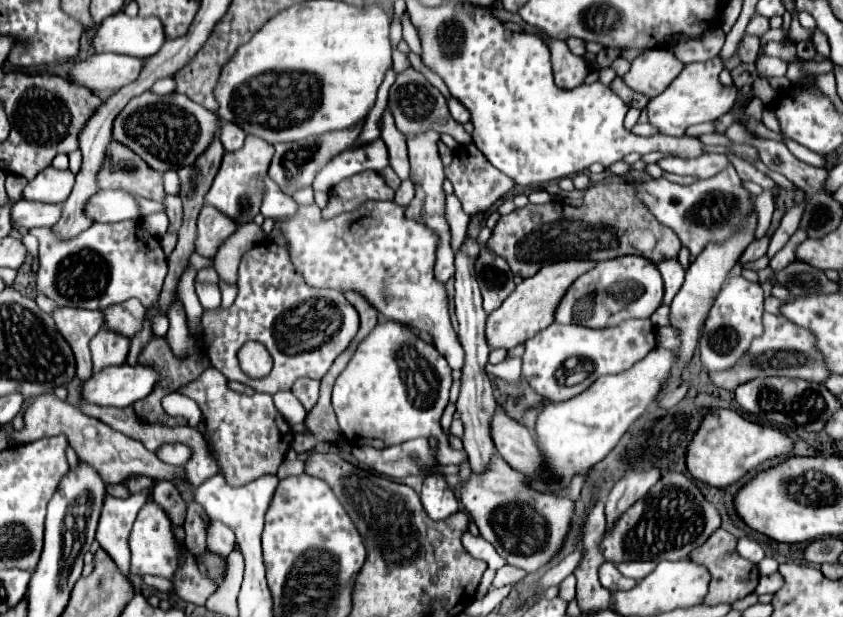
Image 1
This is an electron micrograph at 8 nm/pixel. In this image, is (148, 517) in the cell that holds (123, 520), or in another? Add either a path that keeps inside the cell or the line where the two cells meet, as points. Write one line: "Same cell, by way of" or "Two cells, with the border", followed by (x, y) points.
Two cells, with the border (130, 573), (131, 553), (129, 546), (129, 538), (134, 523), (136, 522), (139, 510), (141, 510), (141, 508), (146, 503), (148, 503)

